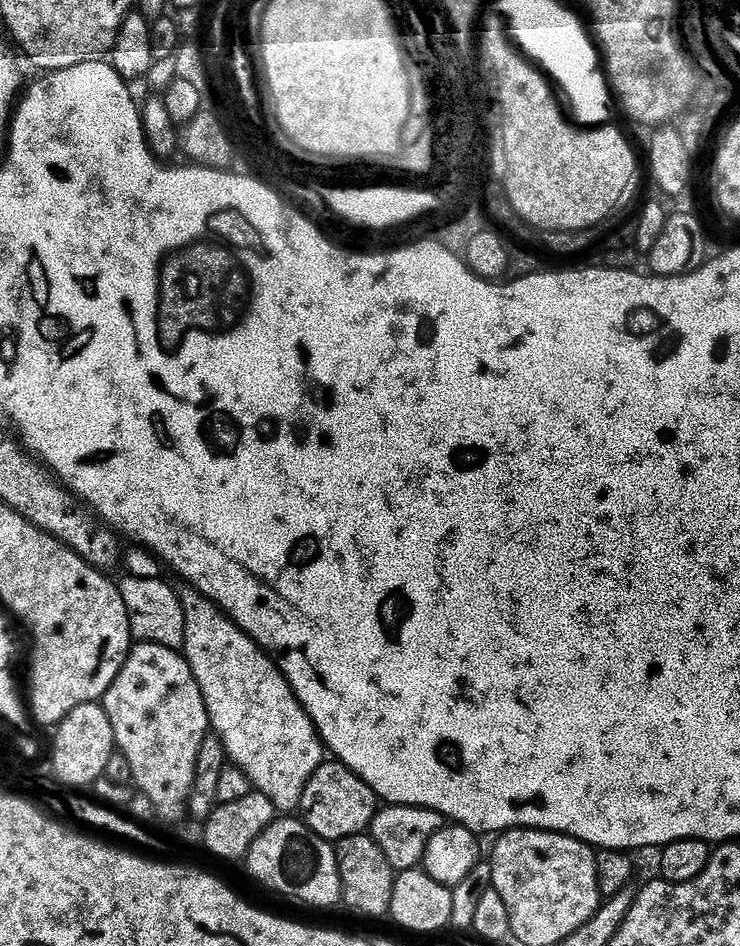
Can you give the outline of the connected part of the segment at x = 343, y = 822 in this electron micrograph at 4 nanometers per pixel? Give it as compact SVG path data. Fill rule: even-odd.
M325 762L308 779L302 801L303 819L323 840L339 842L348 836L363 833L372 823L378 811L376 791L341 762Z

